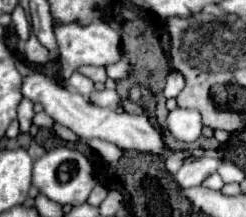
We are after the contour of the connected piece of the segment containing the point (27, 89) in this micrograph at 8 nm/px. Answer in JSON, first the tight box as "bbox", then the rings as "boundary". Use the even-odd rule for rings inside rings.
{"bbox":[21,72,175,158],"boundary":[[[33,72],[31,76],[23,78],[21,92],[31,102],[41,102],[43,108],[45,108],[45,112],[57,124],[71,128],[83,140],[101,138],[101,140],[117,144],[123,150],[137,150],[137,152],[143,152],[143,154],[157,154],[157,156],[165,156],[165,158],[169,158],[175,152],[173,148],[169,148],[165,144],[163,136],[151,126],[151,122],[149,122],[147,116],[131,116],[127,112],[117,114],[111,108],[101,108],[97,104],[91,104],[91,102],[87,102],[85,96],[81,96],[79,92],[75,92],[67,84],[63,84],[63,82],[55,80],[55,78],[47,78],[45,74]]]}

